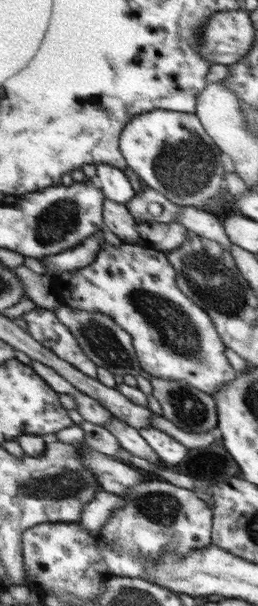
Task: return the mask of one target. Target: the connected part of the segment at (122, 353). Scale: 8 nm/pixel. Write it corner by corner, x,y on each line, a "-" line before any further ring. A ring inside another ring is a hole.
68,303
58,306
55,310
62,323
70,327
70,331
78,337
80,345
84,351
96,362
99,367
110,369
118,375
142,375
144,368
140,361
136,346
134,345
133,335
120,326
114,317
100,311
86,311
84,309
75,309

